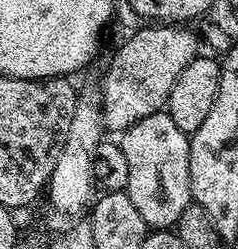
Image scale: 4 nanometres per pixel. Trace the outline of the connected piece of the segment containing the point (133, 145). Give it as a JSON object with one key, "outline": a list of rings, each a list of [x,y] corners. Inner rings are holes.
{"outline":[[[167,112],[143,116],[143,120],[120,135],[119,145],[131,171],[125,193],[131,196],[131,204],[135,204],[139,216],[153,230],[176,227],[179,216],[193,202],[189,140],[190,135],[184,134]]]}

